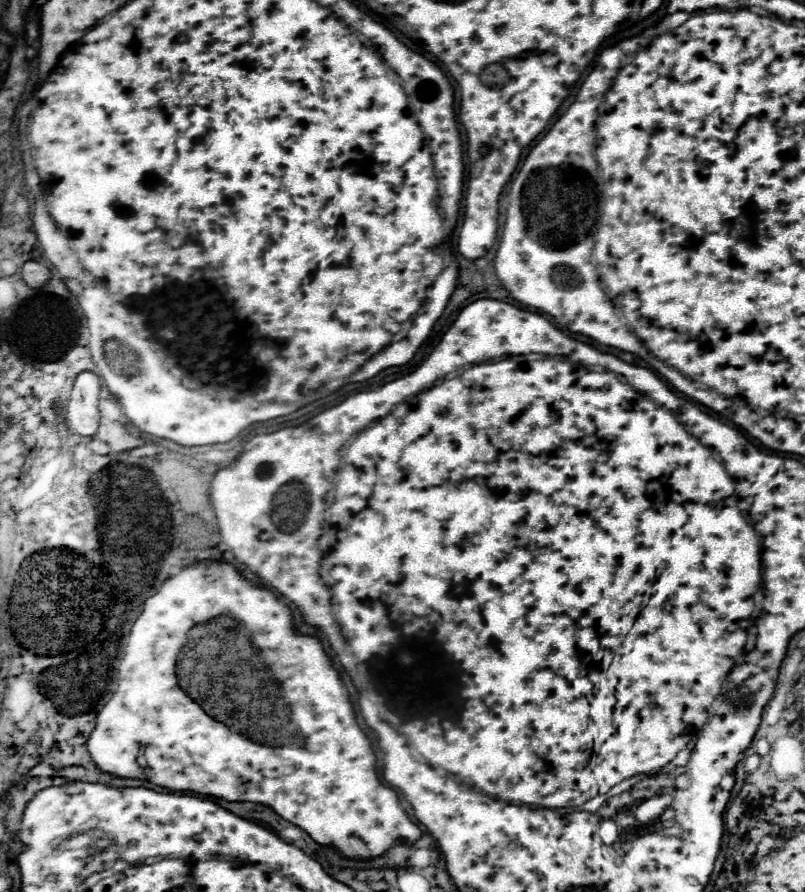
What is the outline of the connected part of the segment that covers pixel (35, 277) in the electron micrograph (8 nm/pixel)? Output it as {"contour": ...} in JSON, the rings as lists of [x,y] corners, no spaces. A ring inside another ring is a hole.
{"contour":[[[26,261],[22,267],[22,279],[32,287],[40,289],[50,279],[50,269],[40,261]]]}

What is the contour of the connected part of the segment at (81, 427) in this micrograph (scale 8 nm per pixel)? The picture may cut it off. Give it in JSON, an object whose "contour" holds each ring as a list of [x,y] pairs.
{"contour":[[[82,371],[76,377],[68,409],[66,409],[66,425],[72,433],[80,433],[92,437],[98,431],[100,423],[100,379],[92,371]]]}

